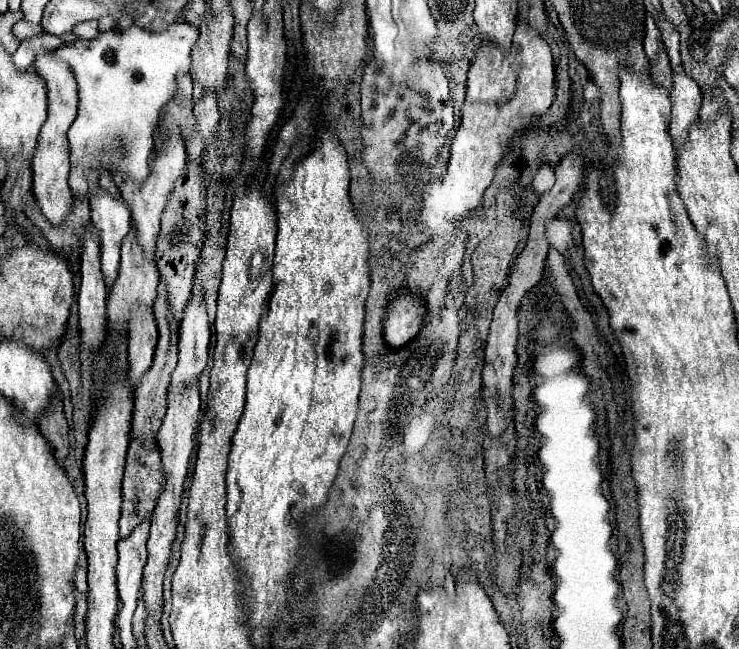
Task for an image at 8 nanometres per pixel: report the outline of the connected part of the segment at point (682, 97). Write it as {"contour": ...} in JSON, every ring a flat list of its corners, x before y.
{"contour":[[684,72,674,74,670,136,674,140,676,150,682,150,688,138,688,128,698,120,700,106,702,106,702,92,698,84]]}

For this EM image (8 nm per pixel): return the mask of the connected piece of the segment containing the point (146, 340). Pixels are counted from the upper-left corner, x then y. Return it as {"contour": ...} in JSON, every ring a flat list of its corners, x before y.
{"contour":[[134,314,128,330,128,382,132,388,138,386,140,378,148,372,154,360,158,340,158,328,154,314]]}

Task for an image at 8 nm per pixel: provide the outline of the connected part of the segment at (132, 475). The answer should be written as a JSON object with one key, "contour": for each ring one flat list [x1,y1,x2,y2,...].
{"contour":[[130,442,126,472,124,472,124,488,122,488,122,516,120,516,120,538,126,538,152,510,162,492,164,470,160,462,160,450,156,444,142,446,140,442]]}

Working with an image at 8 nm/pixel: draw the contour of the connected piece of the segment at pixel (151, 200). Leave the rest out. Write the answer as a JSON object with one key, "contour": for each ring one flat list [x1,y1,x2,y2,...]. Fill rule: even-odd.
{"contour":[[170,132,170,138,166,140,164,150,152,162,148,180,142,186,134,188,132,194,126,196,130,214,132,214,132,222,134,222,134,228,136,228,136,238,138,238,138,242,140,242,146,256,156,254,156,238,158,238,158,230,160,230,160,216,162,216,162,212,166,208,168,196,170,196,172,188,174,188,174,182,184,172,186,172,186,148,184,148,184,142,182,142,178,132]]}

